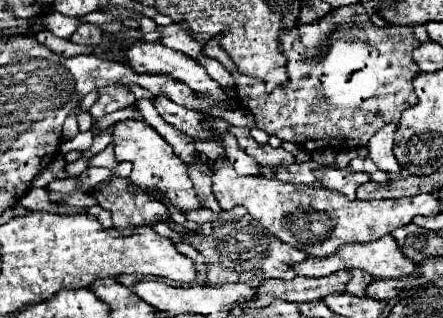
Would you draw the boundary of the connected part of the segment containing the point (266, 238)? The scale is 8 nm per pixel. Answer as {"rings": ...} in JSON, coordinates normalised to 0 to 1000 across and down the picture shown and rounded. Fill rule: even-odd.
{"rings":[[[553,676],[544,695],[535,701],[481,701],[481,733],[476,739],[422,739],[413,745],[413,758],[431,764],[463,814],[467,814],[467,890],[472,896],[508,896],[508,890],[558,890],[567,903],[580,903],[585,890],[594,890],[598,877],[661,877],[666,852],[657,846],[661,827],[688,821],[693,796],[684,796],[679,783],[648,770],[639,758],[630,758],[625,745],[616,745],[607,726],[598,726],[580,695],[571,695],[562,676]]]}

